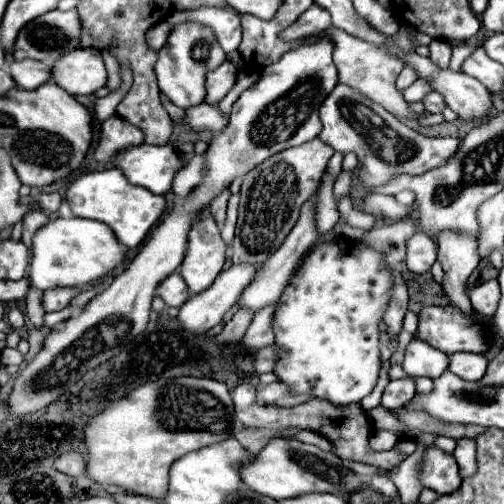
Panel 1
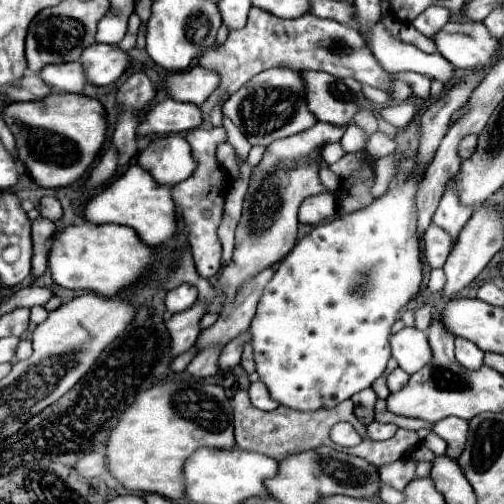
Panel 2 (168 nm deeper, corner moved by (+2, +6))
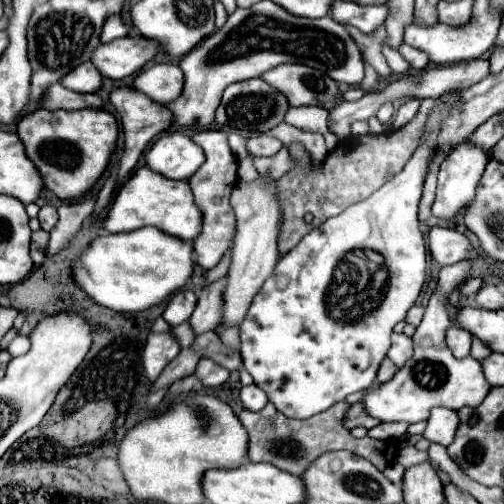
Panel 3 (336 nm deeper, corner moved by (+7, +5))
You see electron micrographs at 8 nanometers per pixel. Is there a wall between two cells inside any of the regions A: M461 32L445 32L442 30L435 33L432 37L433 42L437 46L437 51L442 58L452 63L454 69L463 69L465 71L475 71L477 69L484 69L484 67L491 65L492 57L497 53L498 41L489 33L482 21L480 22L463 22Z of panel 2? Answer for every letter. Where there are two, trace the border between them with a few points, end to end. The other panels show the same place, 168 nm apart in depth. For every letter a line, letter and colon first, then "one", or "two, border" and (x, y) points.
A: one

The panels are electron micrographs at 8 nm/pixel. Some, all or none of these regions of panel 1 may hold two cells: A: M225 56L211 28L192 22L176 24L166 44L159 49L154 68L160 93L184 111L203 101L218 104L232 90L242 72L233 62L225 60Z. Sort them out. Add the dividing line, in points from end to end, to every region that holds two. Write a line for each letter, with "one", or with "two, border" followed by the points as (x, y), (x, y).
A: two, border (225, 61), (206, 75), (204, 101)

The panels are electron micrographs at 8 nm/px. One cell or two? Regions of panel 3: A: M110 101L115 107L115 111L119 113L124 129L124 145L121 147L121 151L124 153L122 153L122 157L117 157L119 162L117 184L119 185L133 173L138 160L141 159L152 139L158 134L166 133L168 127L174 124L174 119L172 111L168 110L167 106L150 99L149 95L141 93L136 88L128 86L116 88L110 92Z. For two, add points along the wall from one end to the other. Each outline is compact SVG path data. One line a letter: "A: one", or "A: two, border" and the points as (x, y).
A: one

